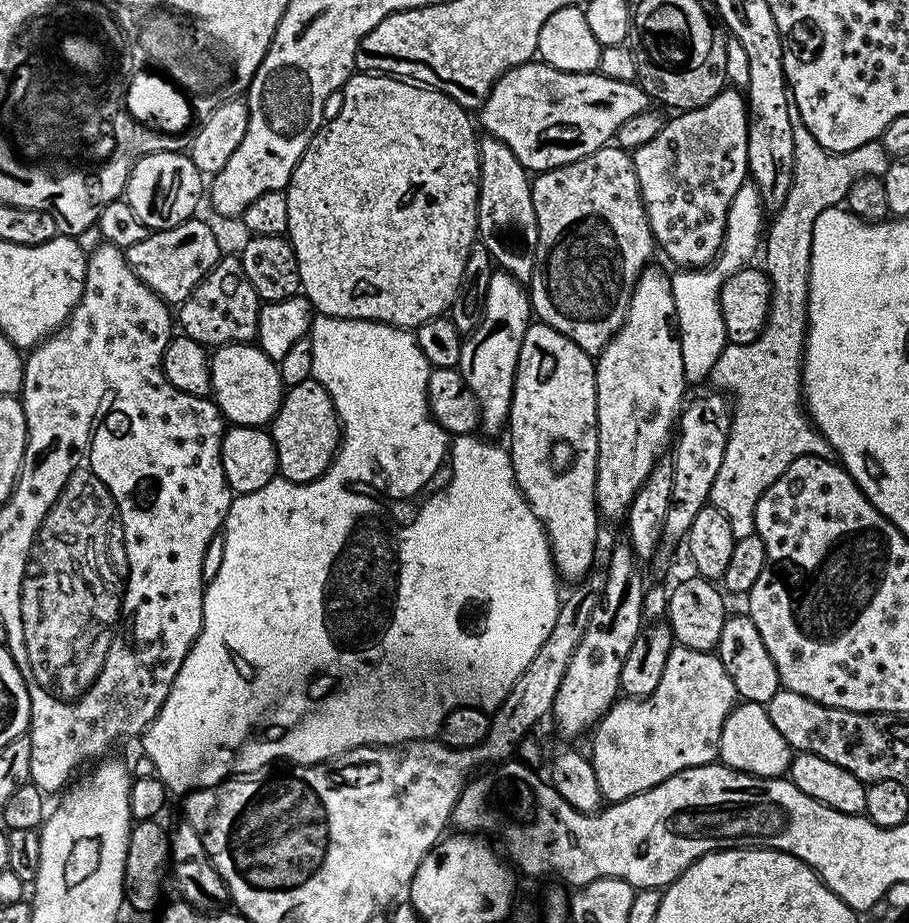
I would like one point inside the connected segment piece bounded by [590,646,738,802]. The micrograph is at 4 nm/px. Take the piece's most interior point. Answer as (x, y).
(639, 742)

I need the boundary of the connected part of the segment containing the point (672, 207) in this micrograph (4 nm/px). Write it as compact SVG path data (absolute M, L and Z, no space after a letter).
M728 86L724 91L720 92L708 104L703 104L701 108L689 108L681 111L673 120L669 119L662 130L658 130L658 134L654 134L654 138L650 138L650 142L646 142L638 146L631 153L632 165L636 171L638 178L638 186L642 194L642 202L646 210L646 218L648 225L652 231L652 238L657 249L660 248L676 263L677 269L697 269L703 268L712 263L719 250L723 245L724 229L727 226L727 214L730 210L735 194L744 183L749 179L748 174L748 105L742 99L741 93L737 89Z

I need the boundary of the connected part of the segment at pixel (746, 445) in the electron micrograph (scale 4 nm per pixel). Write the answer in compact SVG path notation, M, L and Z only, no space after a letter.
M766 234L764 238L764 271L770 282L770 302L766 323L751 343L727 343L722 349L708 377L715 391L736 398L737 415L746 416L752 406L752 428L733 421L728 432L724 467L711 487L709 501L720 509L730 520L735 540L750 536L756 531L756 510L758 500L774 481L802 456L823 455L826 442L803 408L803 357L807 343L808 325L808 286L809 266L812 257L813 240L772 240Z

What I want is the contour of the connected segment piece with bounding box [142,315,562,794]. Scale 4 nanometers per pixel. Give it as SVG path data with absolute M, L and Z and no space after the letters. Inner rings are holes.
M317 315L312 321L310 339L314 350L314 366L312 374L321 386L330 394L334 402L334 410L342 425L340 447L332 465L326 469L316 480L308 484L295 484L284 477L277 476L269 484L262 486L262 490L254 490L250 494L239 494L233 499L228 516L224 520L222 533L225 540L225 549L222 551L222 564L212 580L207 581L204 590L204 605L202 606L202 626L198 638L192 644L192 649L186 654L174 682L170 686L168 697L158 710L143 733L144 752L152 763L151 771L160 777L164 787L169 793L187 794L193 788L209 788L229 778L244 778L249 774L260 774L263 768L276 764L279 760L289 760L292 766L320 766L325 762L332 762L335 756L343 752L352 752L355 748L367 749L369 746L404 746L409 742L424 742L439 733L442 722L450 710L462 706L474 706L485 710L499 708L501 702L508 697L508 691L518 682L518 678L534 662L534 654L538 654L539 644L550 638L550 630L554 630L554 622L560 613L562 592L556 589L558 573L552 562L552 549L548 546L548 535L544 532L544 525L534 514L528 500L516 485L516 475L512 469L512 457L507 447L499 448L496 444L487 444L479 440L479 435L451 436L437 420L432 419L432 411L428 408L428 374L430 365L426 355L419 349L415 335L407 328L396 328L393 324L379 324L373 320L339 320L333 316ZM364 512L369 512L368 520L372 529L364 528Z

